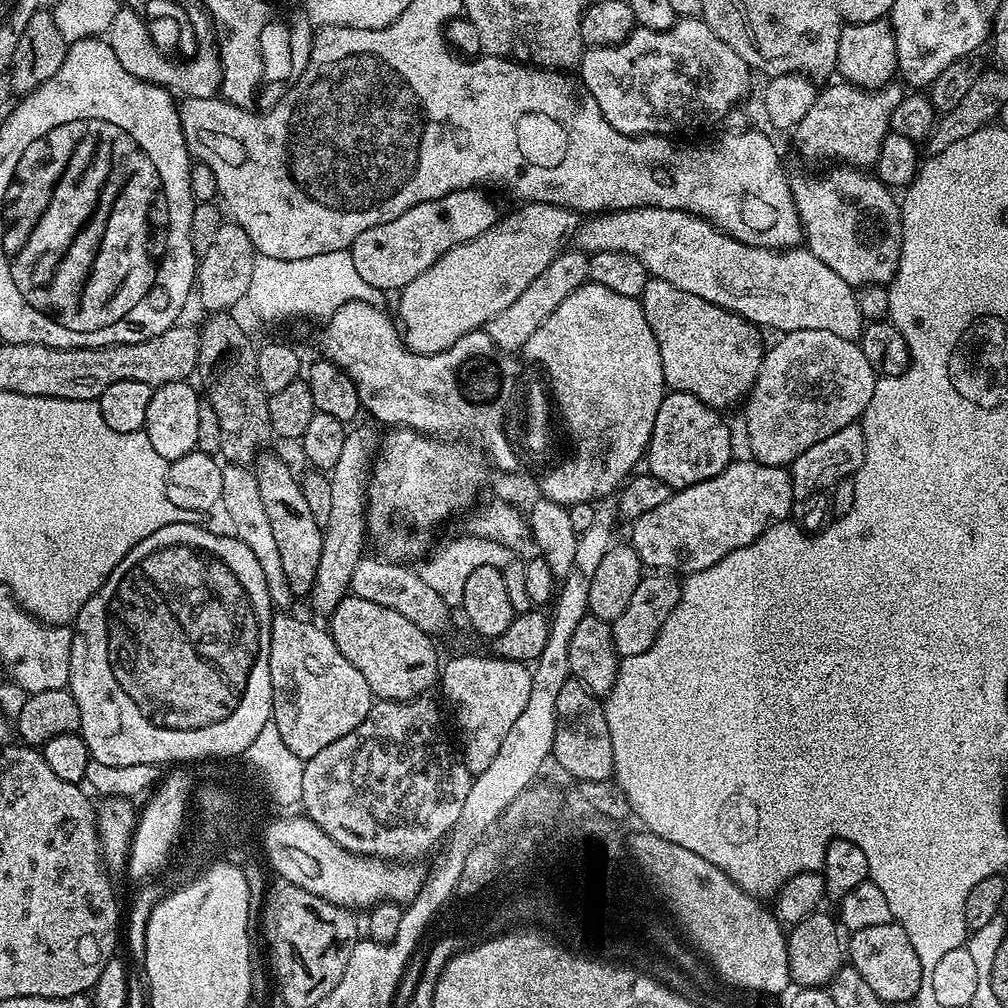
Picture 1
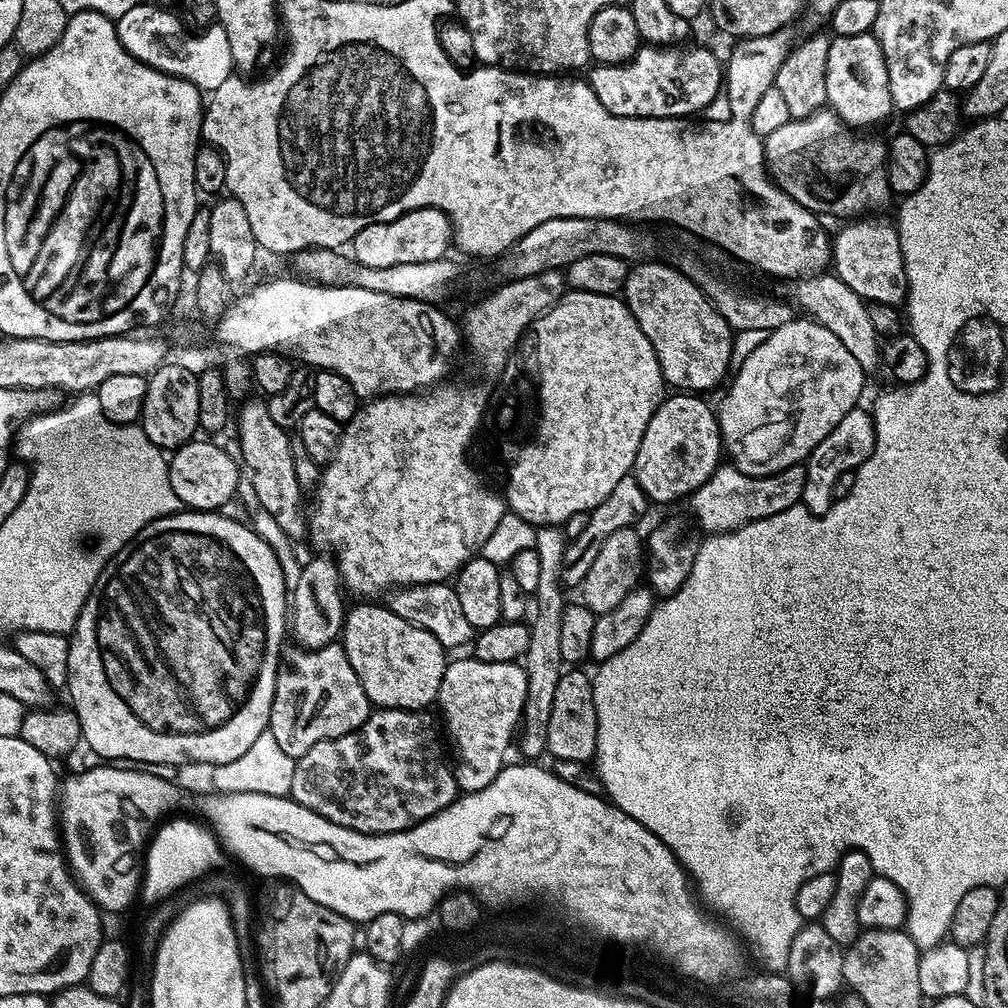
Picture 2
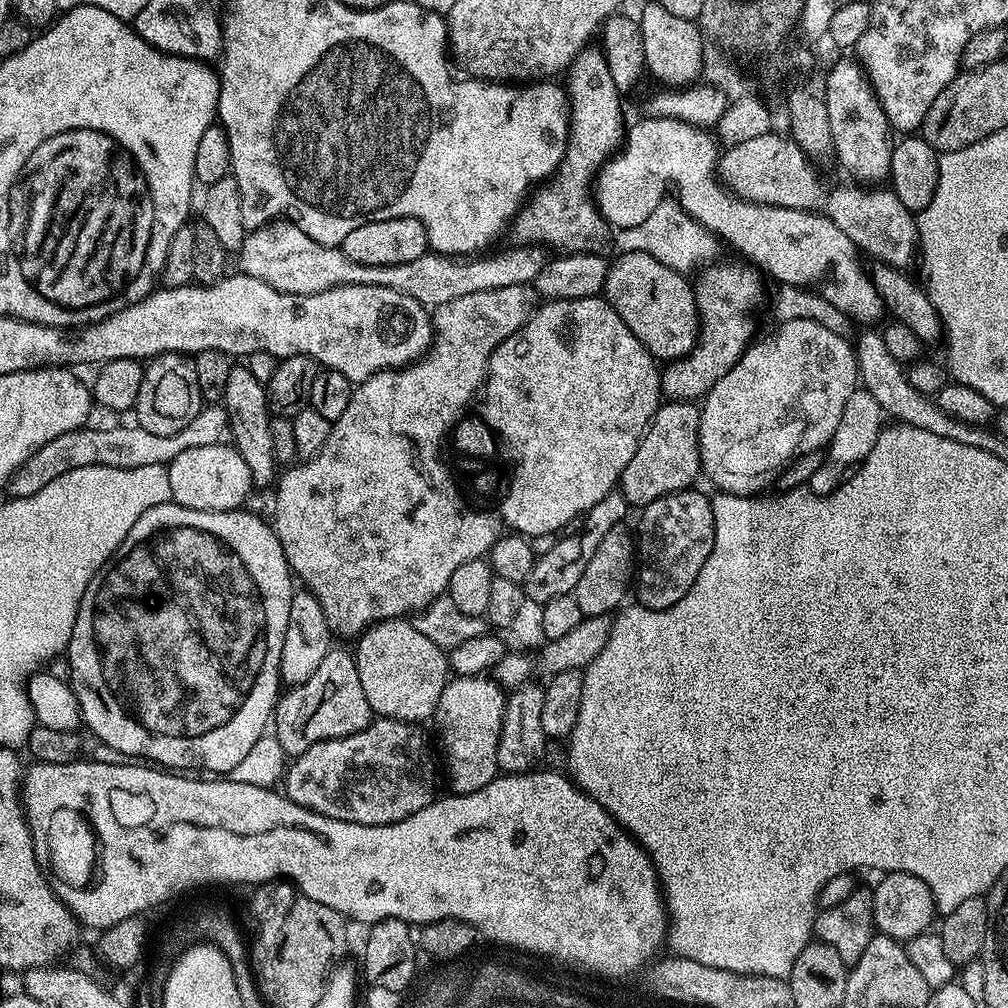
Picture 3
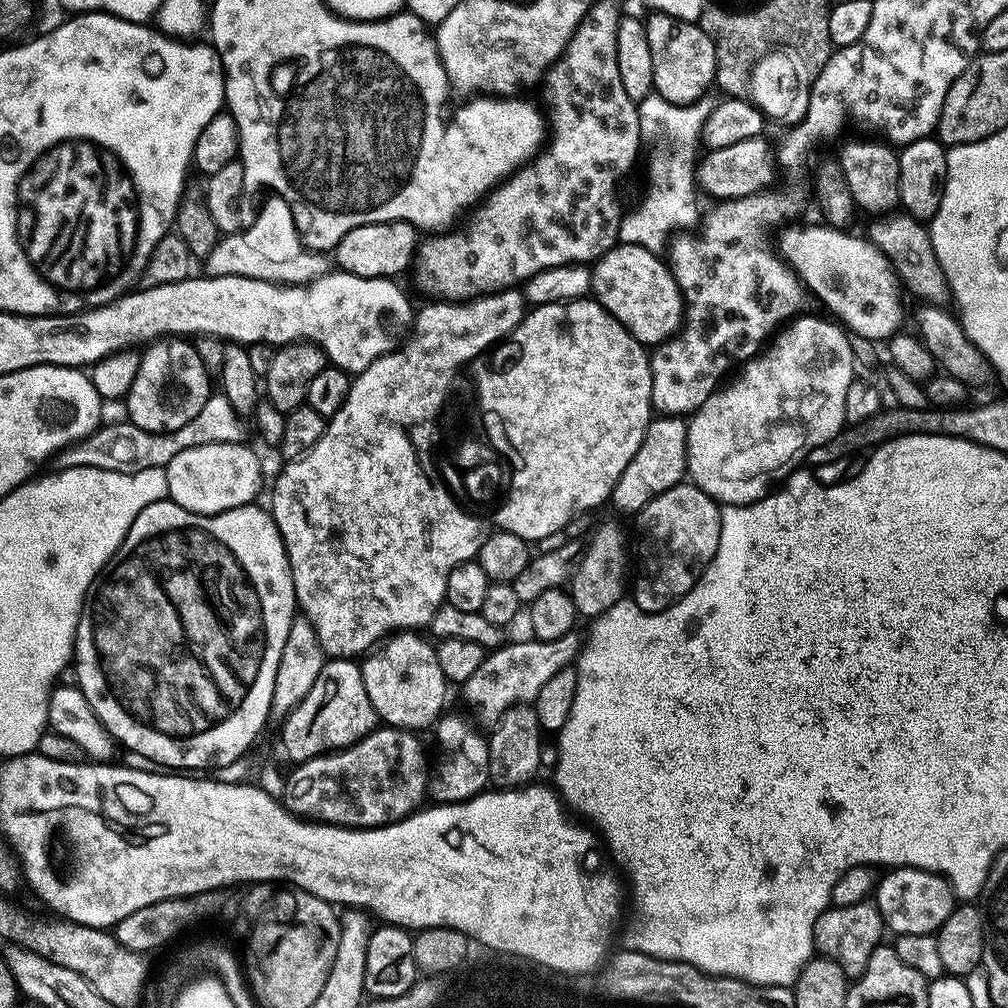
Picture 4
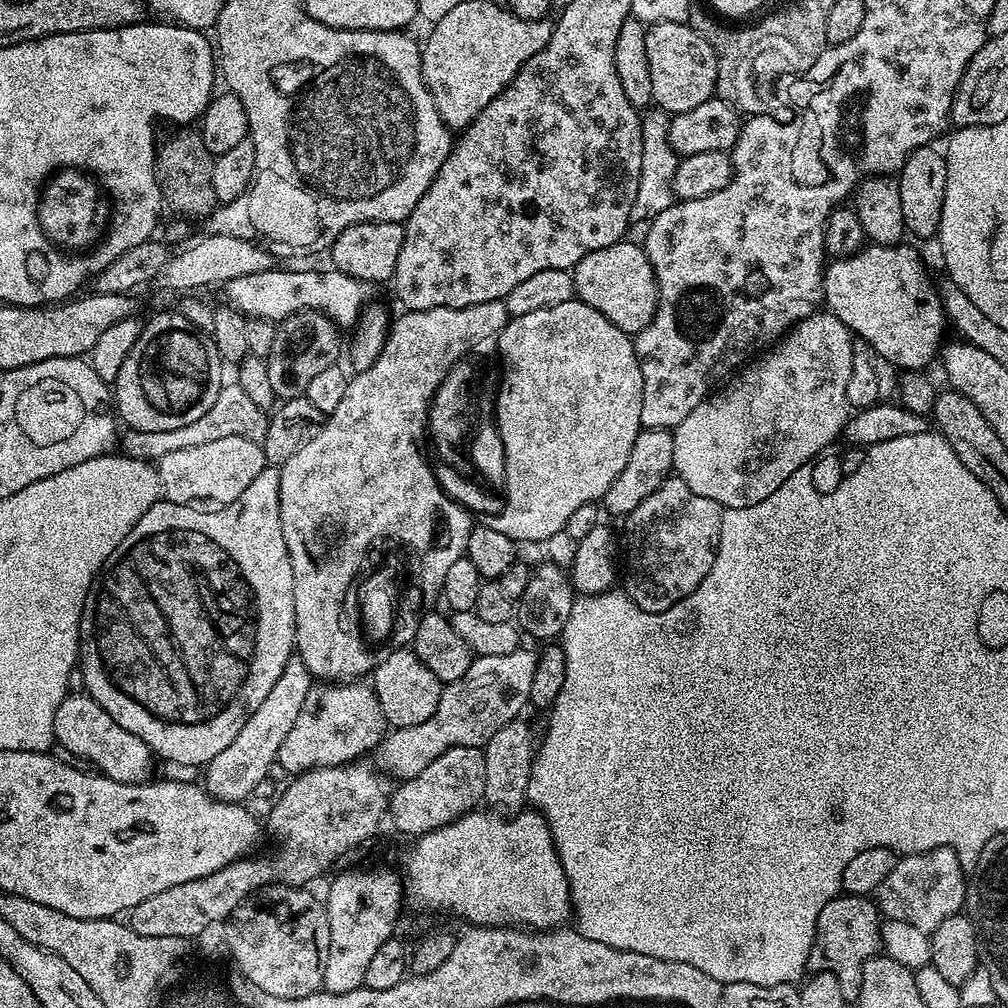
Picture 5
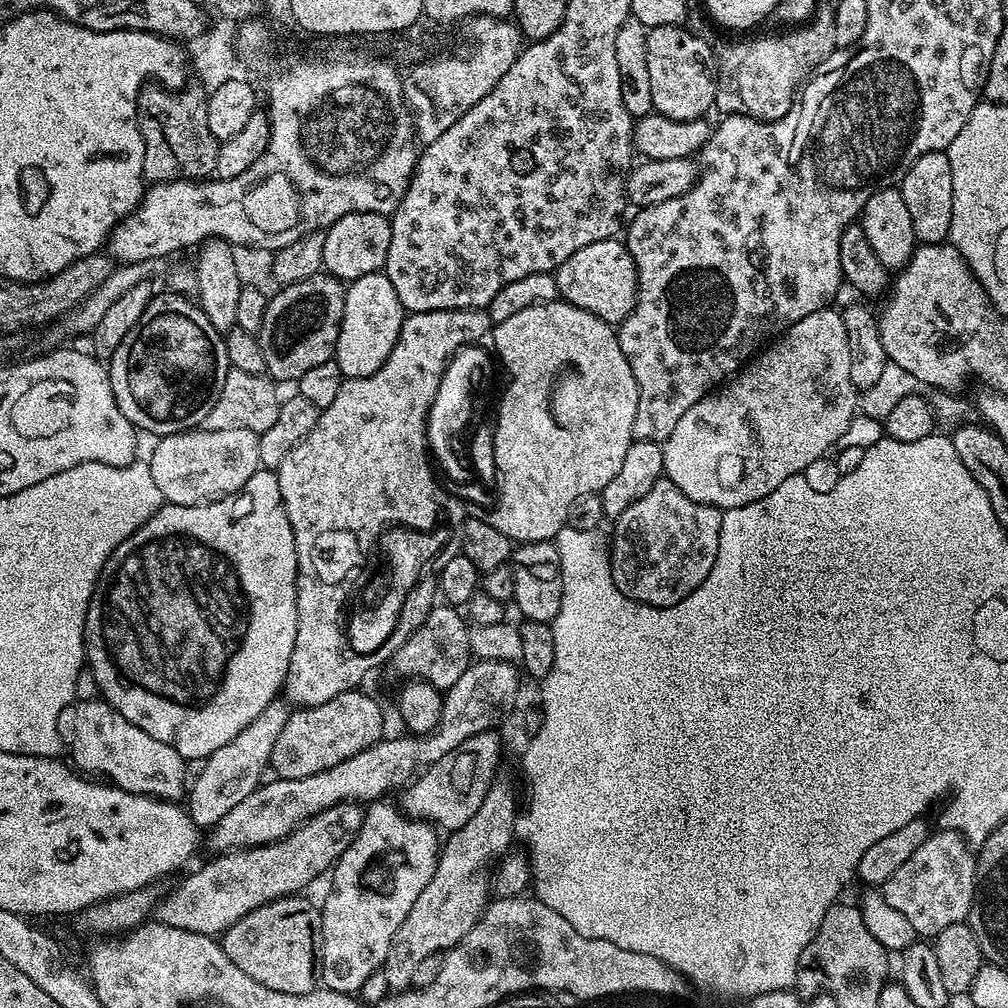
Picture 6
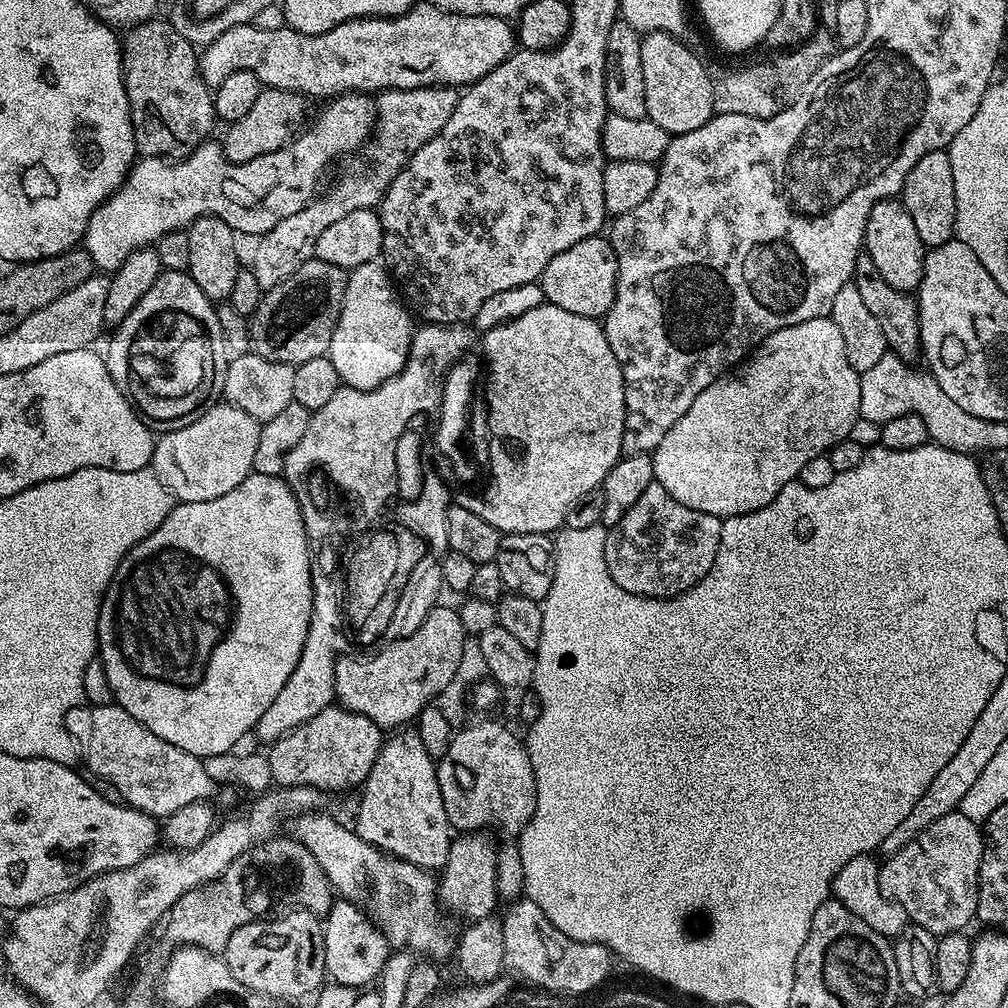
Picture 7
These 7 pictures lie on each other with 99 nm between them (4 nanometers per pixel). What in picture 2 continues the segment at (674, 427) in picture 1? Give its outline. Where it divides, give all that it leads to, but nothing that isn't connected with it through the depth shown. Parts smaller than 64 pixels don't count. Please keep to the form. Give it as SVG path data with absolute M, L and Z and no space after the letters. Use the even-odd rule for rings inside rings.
M696 394L672 395L661 400L654 410L632 463L631 475L653 505L691 497L722 464L720 424L713 405L711 408L704 401L707 399Z

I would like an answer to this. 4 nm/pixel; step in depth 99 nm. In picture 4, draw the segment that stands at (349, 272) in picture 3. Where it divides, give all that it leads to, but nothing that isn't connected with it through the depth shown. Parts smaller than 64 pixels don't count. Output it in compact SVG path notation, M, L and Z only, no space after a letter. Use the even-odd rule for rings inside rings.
M270 194L264 198L262 208L259 210L254 222L241 229L239 232L227 233L223 235L212 248L208 257L205 257L205 273L216 277L250 277L260 281L270 281L280 284L308 284L312 280L323 276L328 270L326 265L327 257L321 253L313 253L305 248L297 234L296 223L293 212L283 198Z

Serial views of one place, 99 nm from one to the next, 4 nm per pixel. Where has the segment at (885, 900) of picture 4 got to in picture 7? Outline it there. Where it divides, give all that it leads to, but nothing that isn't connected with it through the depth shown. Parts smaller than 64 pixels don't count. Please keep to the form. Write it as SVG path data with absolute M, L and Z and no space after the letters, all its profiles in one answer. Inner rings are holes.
M959 810L938 818L930 827L923 828L909 844L880 864L878 886L887 900L898 902L906 910L911 923L930 930L941 938L948 933L963 933L968 923L976 920L976 903L980 897L980 863L984 853L984 838L979 823L964 816Z

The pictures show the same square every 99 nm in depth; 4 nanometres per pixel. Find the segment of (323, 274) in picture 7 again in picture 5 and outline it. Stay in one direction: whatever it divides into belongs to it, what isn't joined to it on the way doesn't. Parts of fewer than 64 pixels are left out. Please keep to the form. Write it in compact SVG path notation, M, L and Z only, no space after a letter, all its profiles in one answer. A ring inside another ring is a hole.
M295 312L284 320L276 324L276 333L274 334L274 346L270 346L270 354L267 356L268 373L270 374L270 386L274 386L274 394L280 400L289 400L298 398L304 394L306 385L320 373L326 370L326 366L337 363L342 356L342 344L340 348L341 329L330 317L325 316L323 312Z

